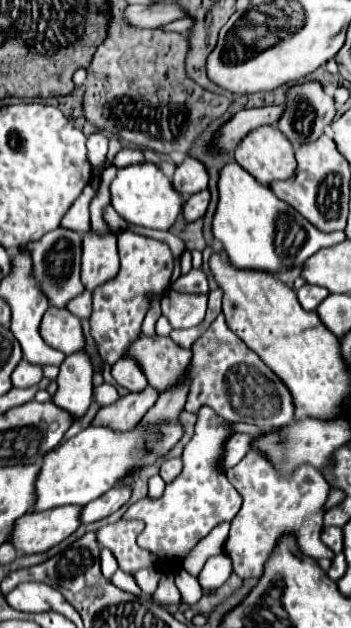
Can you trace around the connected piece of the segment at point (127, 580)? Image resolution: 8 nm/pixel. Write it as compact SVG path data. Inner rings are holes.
M120 569L115 572L110 581L123 591L134 594L135 596L141 595L141 589L137 585L133 575L122 572Z

